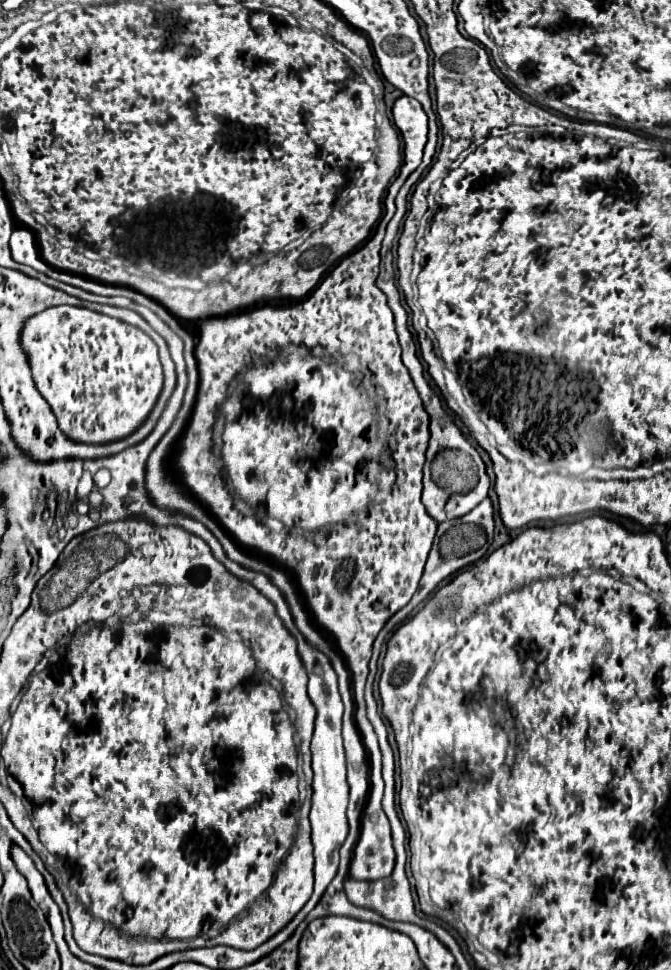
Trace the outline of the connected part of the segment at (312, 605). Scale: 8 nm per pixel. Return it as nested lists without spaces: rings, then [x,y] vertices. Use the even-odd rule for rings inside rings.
[[[401,96],[395,100],[393,122],[403,138],[403,166],[388,189],[383,202],[383,216],[373,236],[359,250],[343,258],[305,300],[281,308],[263,306],[203,321],[200,340],[195,348],[199,371],[196,419],[200,422],[196,422],[196,435],[181,436],[172,462],[175,474],[182,474],[177,476],[179,480],[192,495],[200,497],[199,501],[211,504],[206,507],[223,522],[226,531],[236,537],[236,542],[257,549],[261,554],[269,554],[275,560],[281,560],[285,568],[291,568],[301,592],[305,594],[309,612],[315,614],[315,622],[333,636],[337,648],[341,650],[345,666],[351,672],[351,680],[367,678],[367,664],[377,634],[417,592],[437,528],[435,520],[427,516],[419,500],[419,492],[423,488],[423,452],[429,436],[427,412],[405,364],[401,362],[393,312],[391,308],[379,308],[379,304],[387,304],[387,298],[375,284],[379,274],[381,240],[385,236],[387,222],[395,214],[395,198],[409,174],[421,164],[427,142],[427,114],[415,98]],[[283,348],[291,348],[289,352],[295,352],[283,352],[283,356],[279,354]],[[239,374],[247,374],[247,382],[239,384],[239,388],[231,388],[227,396],[228,385],[231,386]],[[375,413],[380,413],[378,433],[373,424]],[[375,434],[384,441],[385,449]],[[216,436],[223,445],[217,456],[219,460],[212,454],[213,444],[218,441]],[[239,501],[245,502],[251,511],[238,510],[236,502]],[[262,510],[278,524],[264,524]]]

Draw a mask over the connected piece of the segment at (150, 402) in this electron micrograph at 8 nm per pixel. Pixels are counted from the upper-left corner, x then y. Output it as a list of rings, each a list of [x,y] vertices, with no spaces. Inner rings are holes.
[[[53,306],[33,314],[23,324],[21,348],[31,366],[35,388],[55,412],[61,432],[73,442],[107,444],[133,434],[143,426],[163,390],[163,366],[157,344],[143,330],[87,308]]]

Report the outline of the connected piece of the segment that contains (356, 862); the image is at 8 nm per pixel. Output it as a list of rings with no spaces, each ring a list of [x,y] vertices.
[[[365,810],[361,820],[359,840],[353,848],[349,874],[355,880],[379,880],[391,876],[395,868],[395,850],[391,842],[391,826],[381,824],[373,826],[369,810]]]

